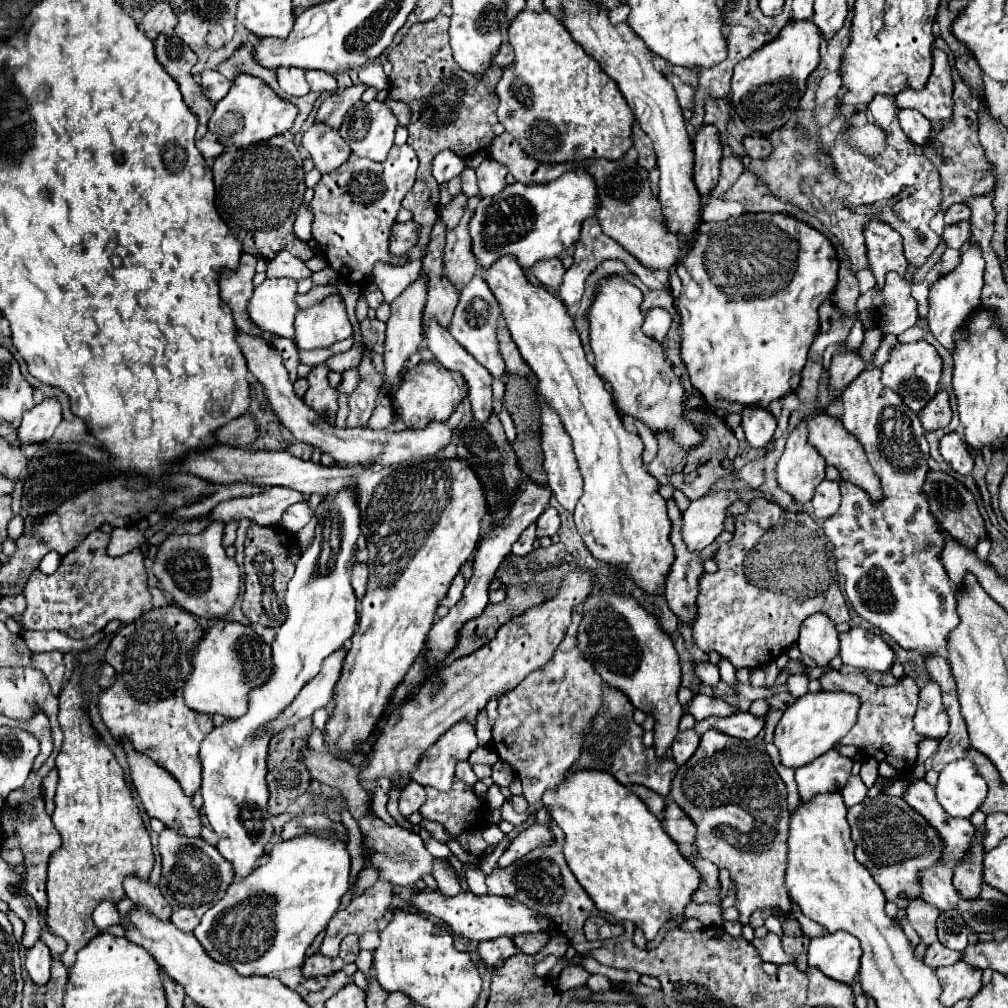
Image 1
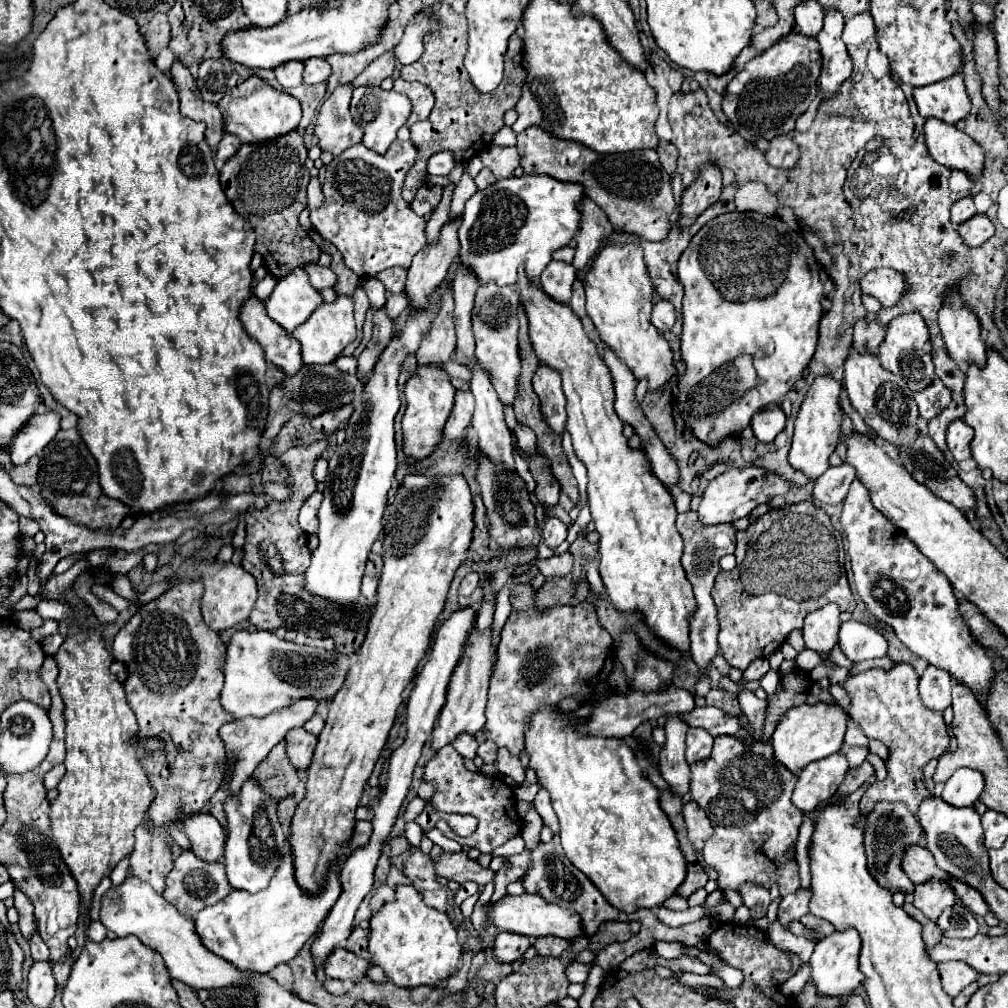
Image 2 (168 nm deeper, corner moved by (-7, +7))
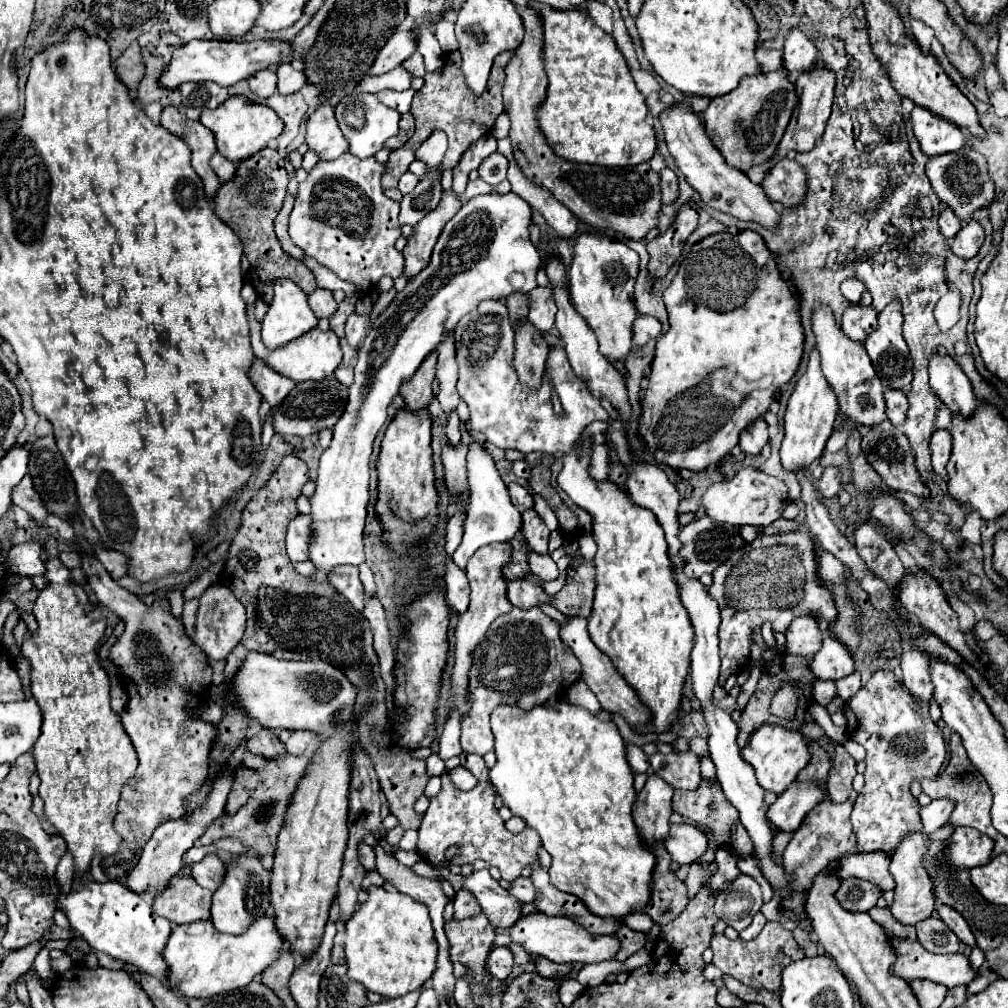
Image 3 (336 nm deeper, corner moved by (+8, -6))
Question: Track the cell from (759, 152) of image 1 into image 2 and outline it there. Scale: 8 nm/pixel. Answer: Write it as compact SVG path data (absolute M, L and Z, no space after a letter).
M777 136L775 140L769 140L765 160L775 168L793 168L799 160L799 148L789 136Z

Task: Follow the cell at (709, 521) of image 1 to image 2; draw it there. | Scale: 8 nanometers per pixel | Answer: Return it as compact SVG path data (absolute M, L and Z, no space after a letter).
M751 466L743 470L727 470L719 474L711 484L707 486L701 504L699 504L699 522L703 526L715 526L715 524L733 524L735 520L747 516L755 506L767 502L773 496L785 496L789 490L789 482L783 480L781 476L761 468L761 466Z

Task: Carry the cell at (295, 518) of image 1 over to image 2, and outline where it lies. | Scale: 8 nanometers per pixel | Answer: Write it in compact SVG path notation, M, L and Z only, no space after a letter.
M313 492L313 494L305 500L305 504L303 504L301 512L299 512L299 526L301 526L307 534L315 534L315 532L317 532L317 526L319 526L317 510L319 510L321 500L323 500L323 494L321 494L321 492Z

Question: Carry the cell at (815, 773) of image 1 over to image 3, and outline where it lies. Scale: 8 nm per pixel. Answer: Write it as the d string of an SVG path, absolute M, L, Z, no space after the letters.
M792 783L778 799L776 803L770 805L768 809L768 821L778 829L786 833L794 833L804 815L820 803L824 797L824 789L820 789L818 783L808 783L808 785L796 785Z

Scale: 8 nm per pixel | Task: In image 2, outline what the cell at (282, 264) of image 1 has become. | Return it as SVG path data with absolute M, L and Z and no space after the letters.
M303 264L303 270L309 274L309 280L317 290L335 286L335 274L331 268L325 268L319 264Z

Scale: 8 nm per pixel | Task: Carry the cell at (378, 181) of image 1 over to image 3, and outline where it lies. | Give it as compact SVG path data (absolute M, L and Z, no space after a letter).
M344 153L334 161L318 161L308 171L308 177L298 185L294 209L288 217L288 231L292 241L308 257L314 257L318 263L332 269L342 281L360 287L362 293L370 293L380 277L400 277L404 271L404 255L394 249L396 239L402 235L398 223L398 201L392 201L384 195L380 187L382 173L384 165L378 163L374 157L358 159L352 153Z

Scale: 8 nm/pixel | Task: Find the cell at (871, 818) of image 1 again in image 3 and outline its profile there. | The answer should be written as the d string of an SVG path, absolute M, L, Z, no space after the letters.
M852 877L840 883L840 889L836 891L834 897L846 911L856 913L856 911L870 911L880 895L882 891L876 885L868 885L868 881Z

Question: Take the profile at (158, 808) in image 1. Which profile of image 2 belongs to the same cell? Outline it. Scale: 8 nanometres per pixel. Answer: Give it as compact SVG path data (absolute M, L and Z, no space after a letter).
M209 812L185 816L183 820L179 820L179 826L187 834L187 838L191 842L191 850L199 858L203 858L207 862L223 858L225 830Z

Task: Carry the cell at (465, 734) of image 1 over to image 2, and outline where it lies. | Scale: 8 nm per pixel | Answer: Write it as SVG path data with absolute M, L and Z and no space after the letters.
M485 582L485 596L483 602L479 606L479 614L477 614L477 626L473 630L473 634L469 636L469 642L465 646L463 658L457 664L449 688L447 688L447 702L439 714L439 724L433 730L433 738L431 738L431 750L439 750L447 744L453 744L453 740L461 734L471 734L475 736L475 732L479 732L485 724L485 704L487 704L487 690L489 690L489 674L491 674L491 660L495 654L495 646L491 644L491 624L493 624L493 610L495 610L495 592L489 588L489 584Z

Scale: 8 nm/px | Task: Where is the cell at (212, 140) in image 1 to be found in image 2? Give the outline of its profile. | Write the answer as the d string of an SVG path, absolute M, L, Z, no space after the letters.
M225 132L223 134L223 138L221 138L221 142L219 142L219 148L217 148L217 160L219 162L225 162L225 160L229 160L233 154L235 154L235 150L241 146L241 140L237 138L237 136L233 136L233 134L229 134L229 132Z

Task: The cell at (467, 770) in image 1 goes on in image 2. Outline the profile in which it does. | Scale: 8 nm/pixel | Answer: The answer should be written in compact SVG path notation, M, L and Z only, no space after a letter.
M459 736L455 742L453 742L453 748L463 756L463 758L469 758L473 760L477 756L477 740L473 736Z

